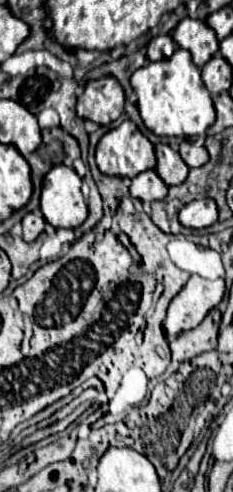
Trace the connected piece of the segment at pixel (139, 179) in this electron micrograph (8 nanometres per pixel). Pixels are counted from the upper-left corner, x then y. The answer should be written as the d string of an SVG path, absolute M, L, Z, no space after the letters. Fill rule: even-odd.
M149 169L149 171L139 173L131 181L131 195L141 199L141 201L151 203L151 201L167 197L167 185L161 181L161 177L157 175L155 169Z

